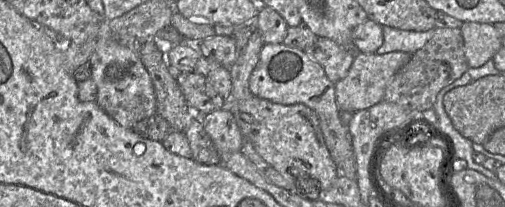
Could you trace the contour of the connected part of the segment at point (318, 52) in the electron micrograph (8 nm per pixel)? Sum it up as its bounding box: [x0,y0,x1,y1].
[303,37,355,83]

